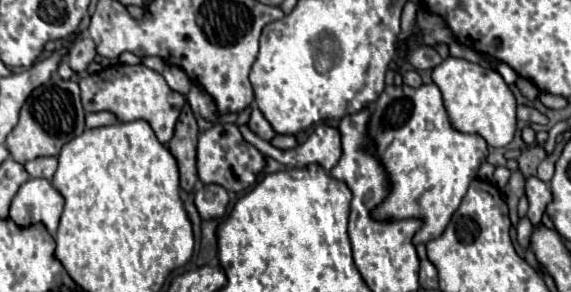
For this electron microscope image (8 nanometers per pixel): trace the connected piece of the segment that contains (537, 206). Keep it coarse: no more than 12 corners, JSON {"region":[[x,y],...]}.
{"region":[[537,177],[525,183],[527,217],[535,229],[543,225],[545,207],[553,201],[547,183]]}

